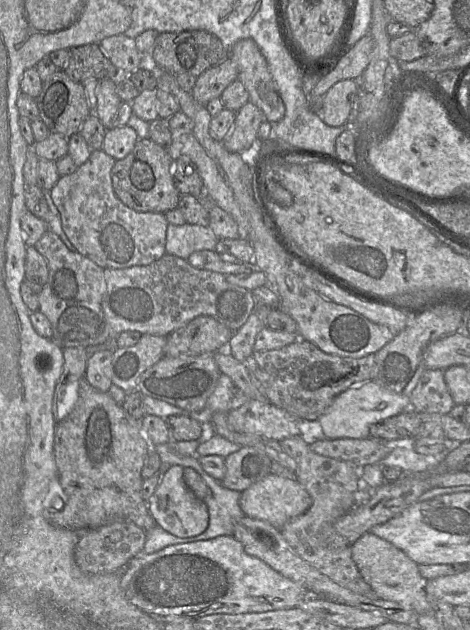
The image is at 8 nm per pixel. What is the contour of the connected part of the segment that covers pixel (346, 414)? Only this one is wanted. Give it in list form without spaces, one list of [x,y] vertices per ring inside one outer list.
[[[367,381],[339,394],[327,411],[318,418],[318,421],[328,439],[366,439],[370,438],[371,425],[408,409],[410,409],[409,396],[389,391],[375,381]]]

